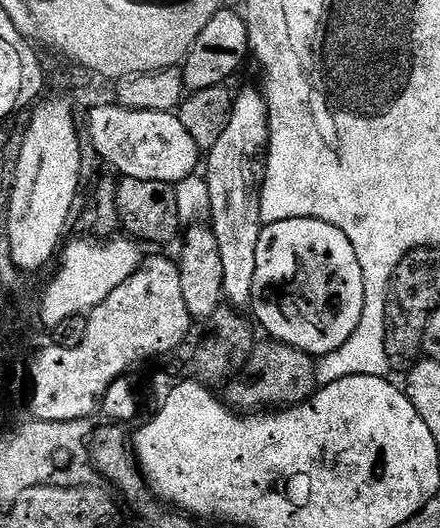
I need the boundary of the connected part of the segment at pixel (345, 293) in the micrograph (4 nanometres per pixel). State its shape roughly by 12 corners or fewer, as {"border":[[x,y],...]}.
{"border":[[338,227],[261,228],[250,313],[322,358],[354,335],[362,263]]}

